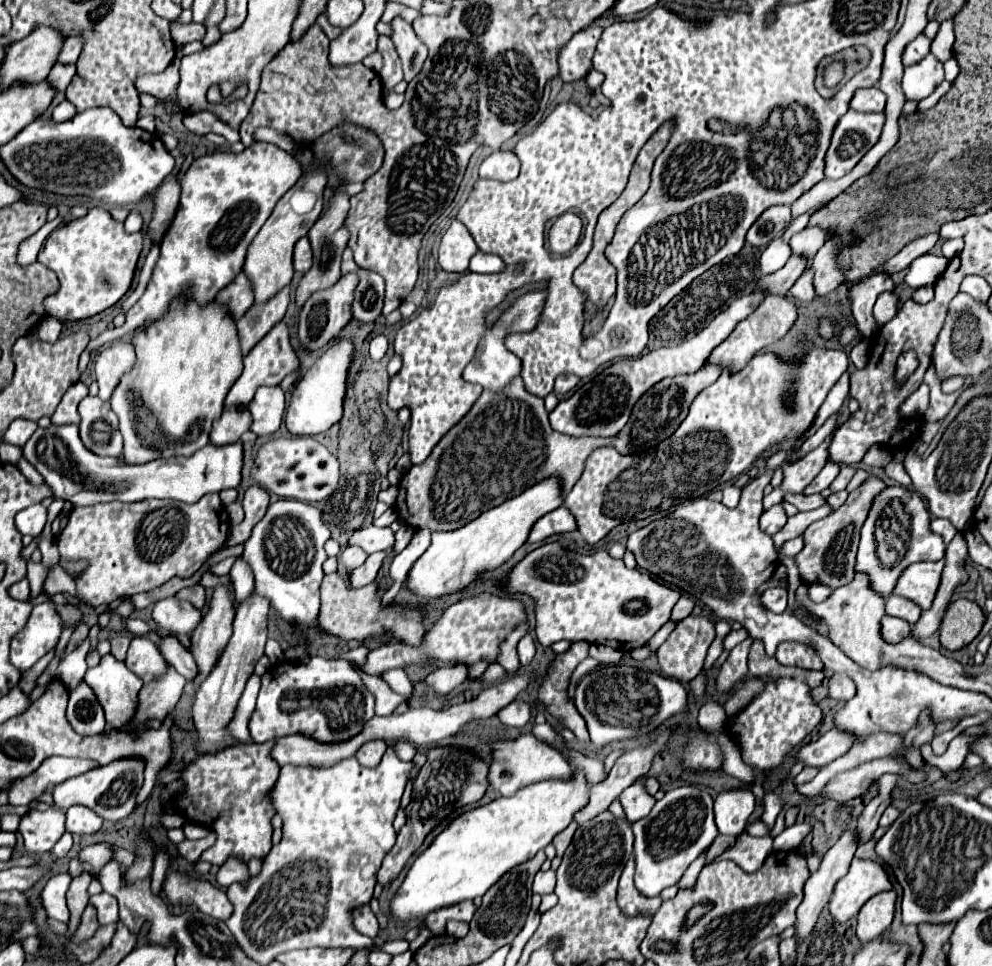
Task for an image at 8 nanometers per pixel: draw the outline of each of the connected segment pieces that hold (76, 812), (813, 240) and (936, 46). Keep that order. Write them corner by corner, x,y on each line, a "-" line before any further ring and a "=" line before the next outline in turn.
73,805
67,809
67,831
69,833
97,833
103,819
85,805
=
806,227
791,239
789,245
793,255
807,259
805,271
809,269
813,257
815,257
825,240
826,233
821,227
=
949,19
949,21
941,23
941,29
931,43
931,53
937,57
937,61
945,63
947,59
953,57
953,53
951,53
953,41
955,41
955,35
953,35
953,29
951,29
951,19

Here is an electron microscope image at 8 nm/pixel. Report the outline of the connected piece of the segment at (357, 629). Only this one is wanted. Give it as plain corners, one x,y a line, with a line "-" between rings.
331,573
321,583
321,627
325,633
339,637
341,641
363,641
367,637
381,637
383,633
393,633
397,639
417,645
425,633
421,615
417,611
395,611
379,609
381,597
377,595
377,583
363,589
351,589
347,577
341,573

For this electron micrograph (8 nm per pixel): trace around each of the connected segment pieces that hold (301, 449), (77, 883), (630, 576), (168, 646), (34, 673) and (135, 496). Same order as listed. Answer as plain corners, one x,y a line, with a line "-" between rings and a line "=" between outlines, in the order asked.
287,435
263,443
253,459
251,467
253,481
277,497
289,497
299,501
321,501
337,489
339,463
333,453
327,451
315,437
309,435
=
83,871
79,877
73,877
71,887
67,891
67,905
71,909
71,921
69,921
69,937
73,935
73,931
79,925
79,917
83,913
83,909
89,903
89,895
87,895
87,887
93,881
93,875
=
545,543
531,551
505,579
509,593
527,593
535,599
537,641
549,647
555,641
587,641
615,645
633,651
671,619
671,609
681,591
655,579
645,569
627,569
623,559
613,559
607,551
593,555
567,553
557,543
=
175,635
159,637
159,651
171,663
171,667
177,669
177,673
187,677
187,681
191,681
197,675
197,665
193,661
193,655
189,653
187,647
181,645
181,641
=
51,649
41,661
37,661
37,665
33,665
33,669
29,669
29,671
25,671
23,673
23,677
21,677
21,689
25,691
25,693
31,693
33,691
33,687
35,687
35,681
37,681
37,677
45,671
45,667
49,665
49,661
53,659
53,655
55,655
55,649
=
49,425
47,429
37,429
31,439
23,447
23,457
45,477
47,485
53,489
53,495
73,505
95,505
101,501
143,501
143,499
173,499
183,503
199,501
207,493
219,493
223,489
237,487
241,483
241,467
243,467
243,447
241,443
231,443
225,447
207,445
193,453
193,457
171,457
171,459
155,459
145,465
125,465
117,457
99,457
91,453
79,439
77,425

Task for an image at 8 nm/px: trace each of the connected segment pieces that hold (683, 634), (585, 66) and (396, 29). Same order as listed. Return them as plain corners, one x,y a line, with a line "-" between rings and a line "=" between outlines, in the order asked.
698,615
685,617
675,629
673,633
667,637
667,641
657,649
657,657
659,657
659,665
661,665
661,673
665,677
677,679
681,683
689,683
693,677
699,675
699,671
703,669
703,661
707,655
707,649
716,636
715,625
707,617
=
593,25
577,31
559,49
559,77
567,83
579,81
591,69
591,57
595,53
597,41
601,37
601,27
=
395,17
391,21
391,29
393,29
391,39
393,39
397,53
401,57
401,63
403,63
405,81
411,81
421,71
421,67
427,59
427,49
417,39
417,35
413,33
413,27
403,17

